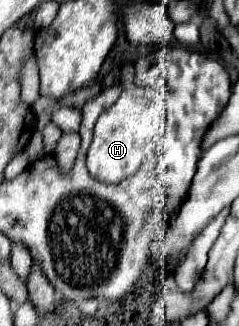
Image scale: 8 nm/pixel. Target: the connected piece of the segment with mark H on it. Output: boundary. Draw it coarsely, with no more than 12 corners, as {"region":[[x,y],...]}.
{"region":[[134,85],[96,121],[86,167],[104,183],[134,175],[162,127],[164,95]]}

